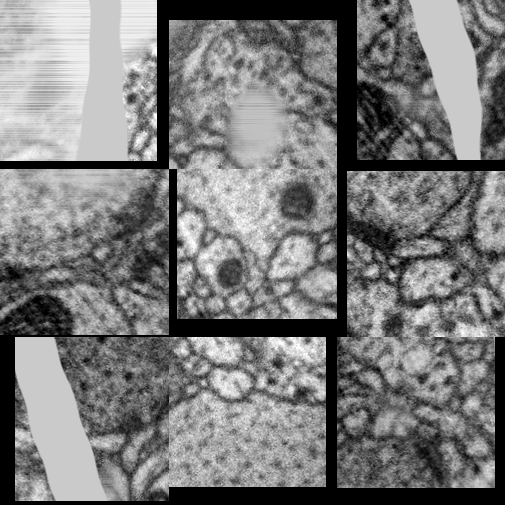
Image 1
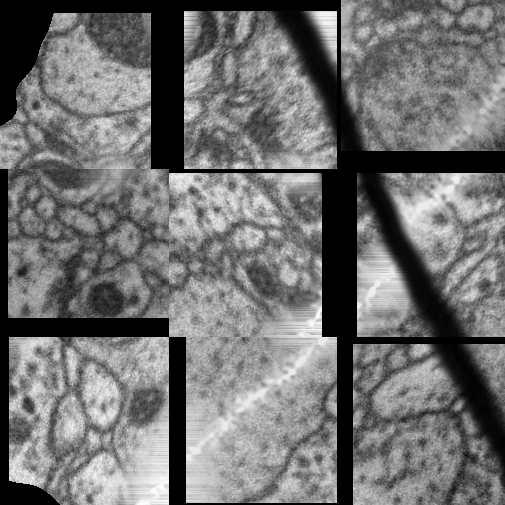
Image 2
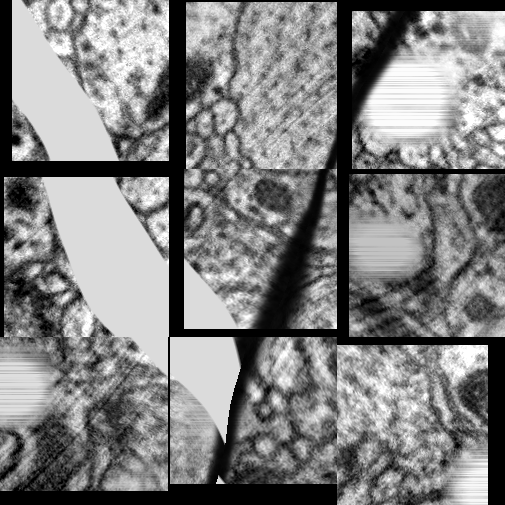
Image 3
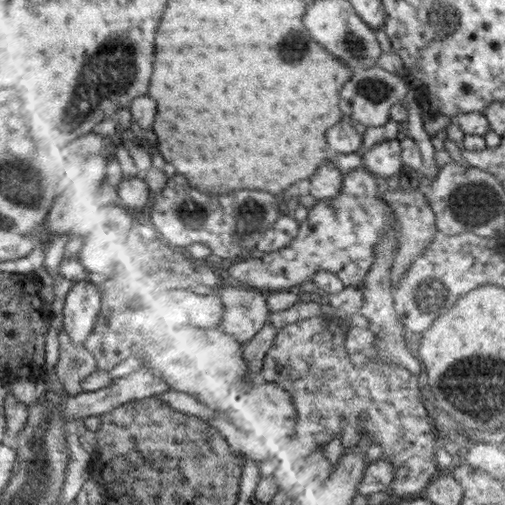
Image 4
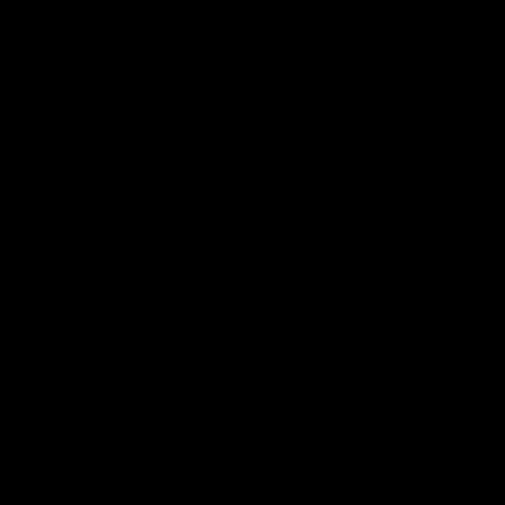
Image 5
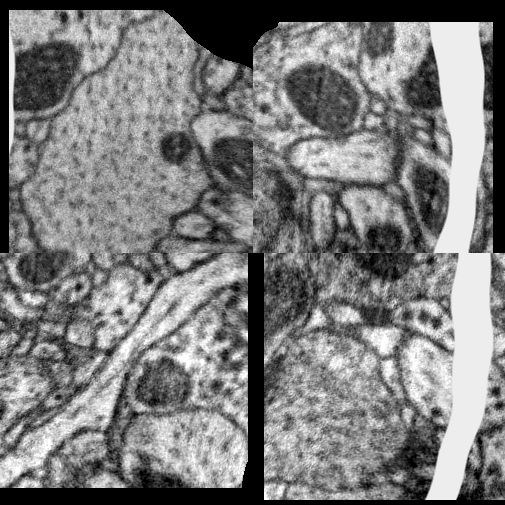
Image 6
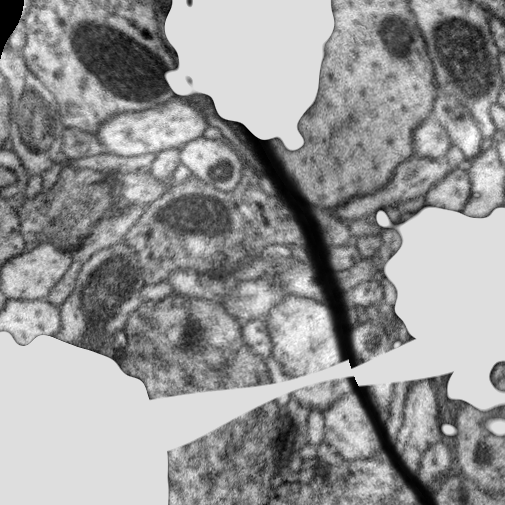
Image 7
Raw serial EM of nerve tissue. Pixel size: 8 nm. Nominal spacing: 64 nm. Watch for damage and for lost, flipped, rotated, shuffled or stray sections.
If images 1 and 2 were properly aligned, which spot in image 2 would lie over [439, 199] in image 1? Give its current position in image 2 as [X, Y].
[397, 133]

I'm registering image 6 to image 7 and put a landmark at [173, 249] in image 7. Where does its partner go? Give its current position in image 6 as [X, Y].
[346, 285]

